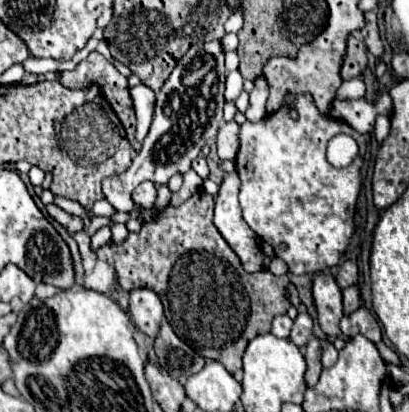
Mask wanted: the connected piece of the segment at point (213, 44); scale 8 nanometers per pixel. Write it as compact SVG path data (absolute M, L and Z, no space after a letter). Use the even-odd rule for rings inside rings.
M210 41L198 47L192 47L174 67L168 81L162 85L158 97L156 97L156 109L154 109L154 121L150 127L150 133L146 135L142 149L132 159L132 165L124 173L116 173L112 177L106 177L102 181L102 191L110 205L116 211L130 213L134 209L130 193L136 185L142 181L152 181L156 185L164 185L170 181L176 173L186 173L190 169L190 163L194 157L200 155L202 147L210 137L216 135L220 123L222 123L222 105L224 105L224 49L220 41ZM210 55L212 57L212 81L206 79L204 67L192 67L190 63L196 57Z

